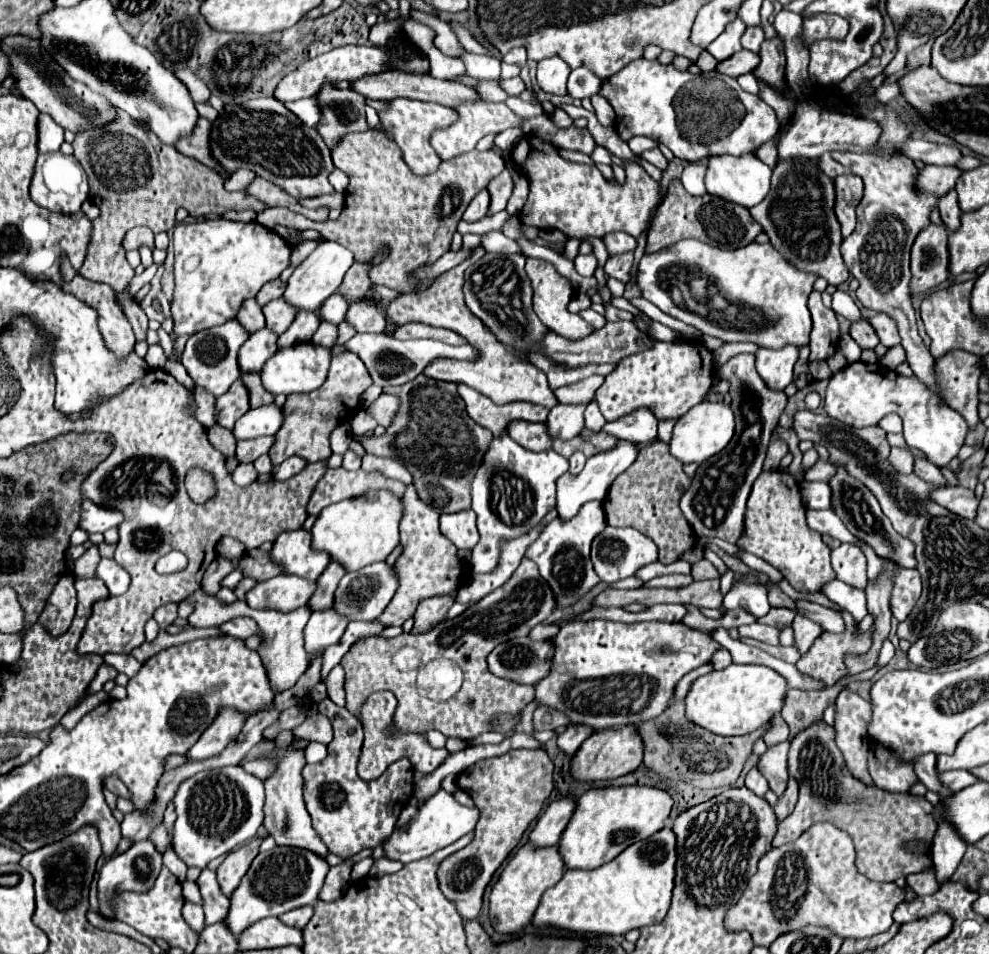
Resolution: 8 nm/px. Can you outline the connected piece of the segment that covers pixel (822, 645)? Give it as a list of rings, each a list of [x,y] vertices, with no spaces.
[[[839,611],[845,621],[843,633],[823,631],[813,643],[811,651],[797,661],[797,667],[803,673],[809,673],[815,679],[823,679],[829,687],[847,675],[843,655],[845,653],[865,653],[871,647],[873,627],[865,633],[859,633],[859,625],[855,623],[849,611]]]

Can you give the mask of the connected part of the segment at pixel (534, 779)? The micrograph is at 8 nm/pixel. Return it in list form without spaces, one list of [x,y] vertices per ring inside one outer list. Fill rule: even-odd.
[[[511,749],[501,757],[483,759],[457,777],[457,787],[469,793],[479,807],[479,823],[473,841],[441,861],[437,869],[437,881],[441,893],[457,907],[463,919],[475,919],[483,891],[493,873],[517,847],[525,829],[541,809],[553,791],[553,763],[543,749]]]

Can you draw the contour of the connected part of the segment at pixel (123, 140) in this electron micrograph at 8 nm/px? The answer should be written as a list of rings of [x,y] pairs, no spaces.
[[[115,109],[113,121],[75,133],[73,149],[75,159],[87,173],[91,203],[101,211],[101,215],[93,221],[87,255],[79,273],[91,281],[107,283],[115,291],[137,341],[141,341],[147,331],[147,315],[141,305],[135,305],[127,289],[135,271],[127,263],[125,249],[121,247],[125,233],[137,225],[151,227],[153,233],[169,231],[175,225],[175,211],[179,207],[185,207],[189,215],[199,217],[205,213],[223,215],[225,211],[245,209],[263,211],[265,205],[259,205],[255,197],[247,197],[245,193],[225,191],[223,177],[215,173],[215,169],[179,153],[177,149],[171,149],[169,145],[163,145],[147,131],[145,125],[127,117],[121,109]]]

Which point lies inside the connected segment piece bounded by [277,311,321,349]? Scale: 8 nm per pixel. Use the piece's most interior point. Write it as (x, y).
(305, 324)

